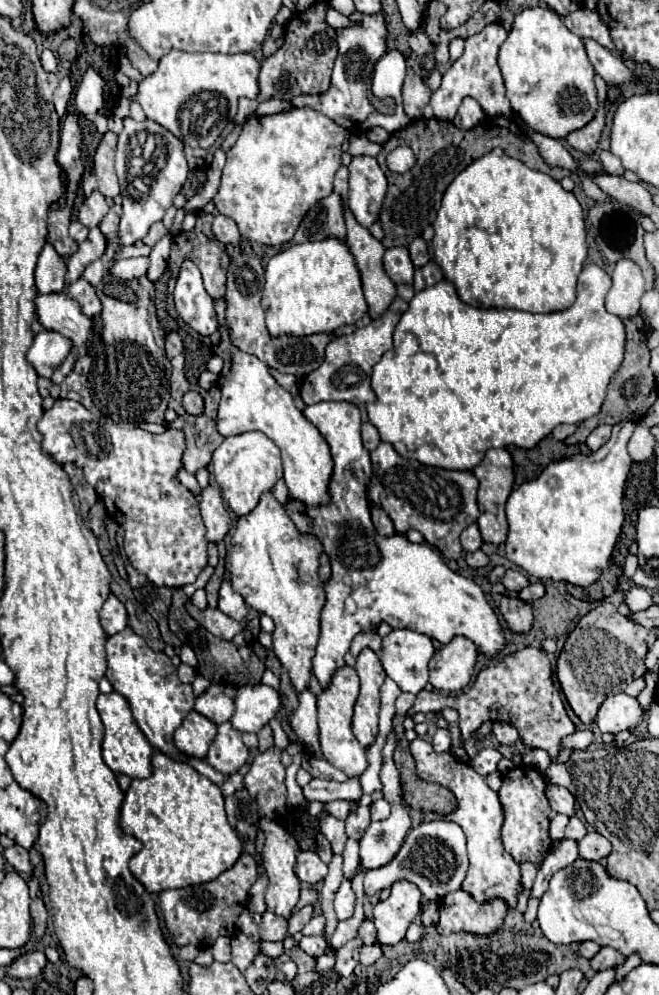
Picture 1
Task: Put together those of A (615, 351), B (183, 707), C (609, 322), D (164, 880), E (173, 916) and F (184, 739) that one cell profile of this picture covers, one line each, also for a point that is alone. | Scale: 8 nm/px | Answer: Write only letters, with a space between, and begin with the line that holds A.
A C
B
D
E
F

